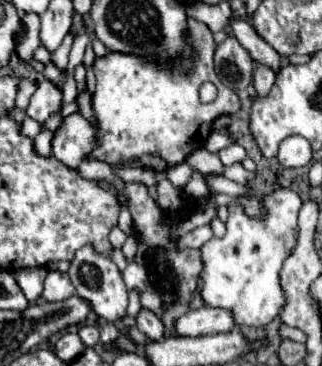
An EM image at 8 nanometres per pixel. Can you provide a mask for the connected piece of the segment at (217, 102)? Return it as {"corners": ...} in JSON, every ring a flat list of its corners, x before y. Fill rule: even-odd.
{"corners":[[189,18,187,32,197,50,195,72,191,74,183,74,175,66,161,66,139,56,123,56,119,52,109,52,105,58,95,60,93,70,97,88,93,94,93,110,99,120,99,148,93,150,91,156,111,166,119,160,133,160,135,164,153,170,165,170,183,162,195,148,203,146,217,116,239,110,237,94,223,86,213,70,215,44,211,30],[203,82,213,82,217,86,217,98,209,104,199,98,199,86]]}

